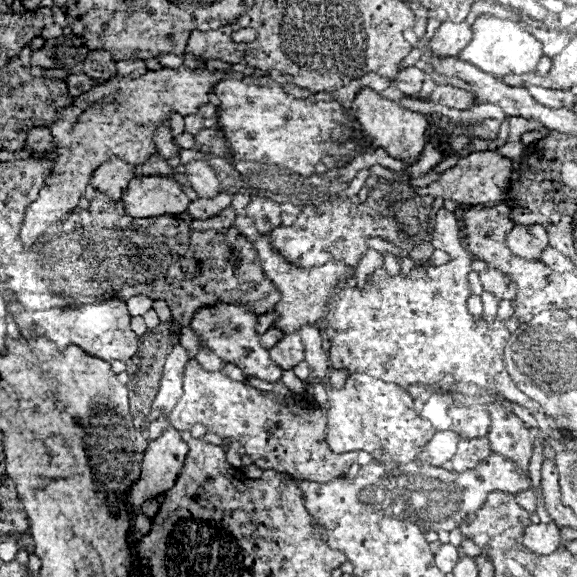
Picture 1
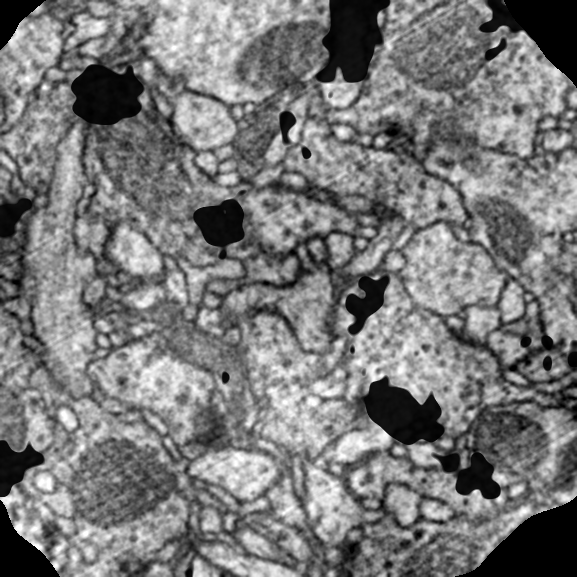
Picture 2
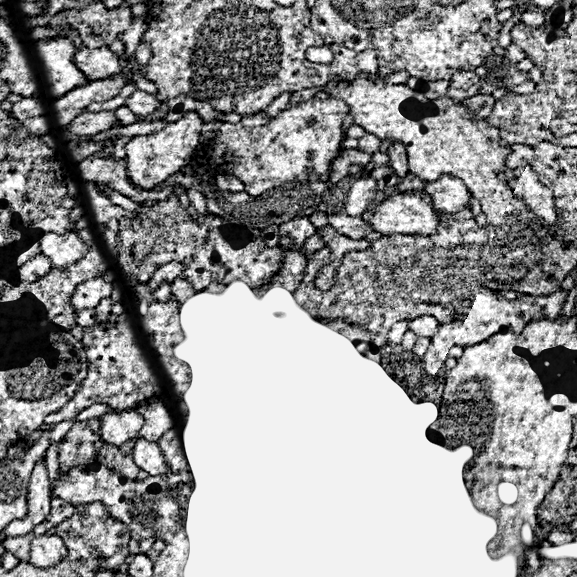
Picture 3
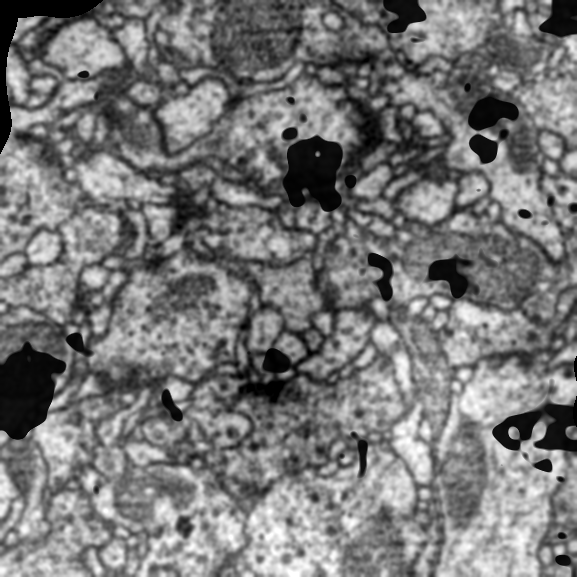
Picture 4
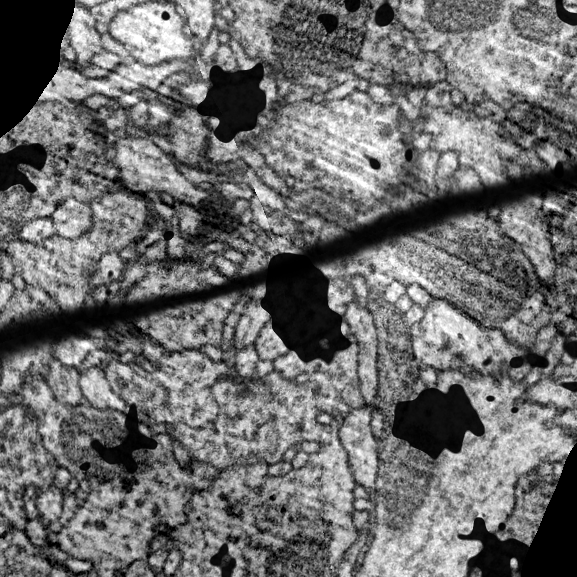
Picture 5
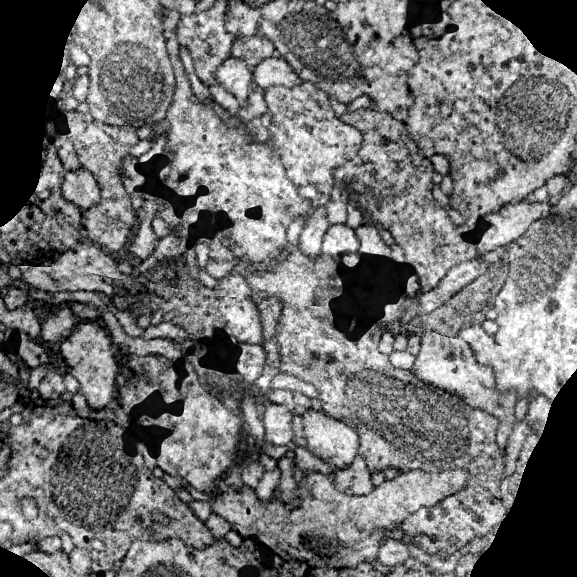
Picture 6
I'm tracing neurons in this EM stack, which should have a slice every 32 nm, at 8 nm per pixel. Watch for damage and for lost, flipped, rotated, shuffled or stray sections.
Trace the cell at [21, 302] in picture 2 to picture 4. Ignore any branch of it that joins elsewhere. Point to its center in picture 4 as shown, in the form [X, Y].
[436, 64]

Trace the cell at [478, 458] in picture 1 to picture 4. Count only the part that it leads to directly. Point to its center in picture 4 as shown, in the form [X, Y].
[111, 461]

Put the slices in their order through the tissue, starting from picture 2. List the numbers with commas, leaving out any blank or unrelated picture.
2, 3, 1, 6, 5, 4

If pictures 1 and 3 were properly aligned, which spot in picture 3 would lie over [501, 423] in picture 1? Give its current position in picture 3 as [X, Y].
[90, 432]

